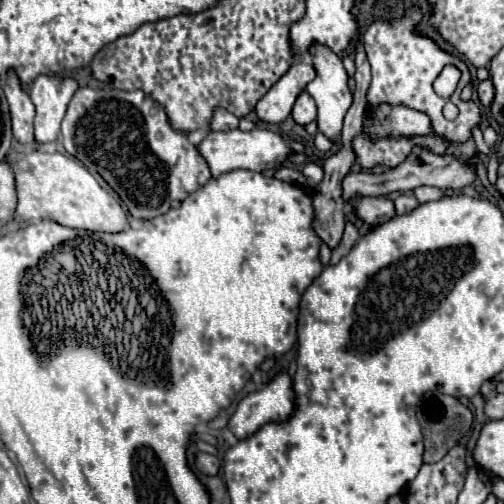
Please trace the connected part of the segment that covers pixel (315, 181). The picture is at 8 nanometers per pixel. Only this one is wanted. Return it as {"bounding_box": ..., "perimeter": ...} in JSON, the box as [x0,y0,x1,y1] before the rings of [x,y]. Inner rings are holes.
{"bounding_box":[302,163,324,188],"perimeter":[[[308,163],[302,170],[310,188],[318,185],[324,177],[323,168],[316,163]]]}

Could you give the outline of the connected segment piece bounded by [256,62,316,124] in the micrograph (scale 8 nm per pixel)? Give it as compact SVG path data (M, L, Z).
M294 62L290 70L258 100L256 114L262 122L280 124L284 122L300 92L304 92L306 84L316 78L316 70L310 62Z

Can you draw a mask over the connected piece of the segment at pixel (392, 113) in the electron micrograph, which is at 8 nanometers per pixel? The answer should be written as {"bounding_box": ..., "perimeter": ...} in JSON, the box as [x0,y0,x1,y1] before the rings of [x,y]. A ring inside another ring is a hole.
{"bounding_box":[364,106,430,138],"perimeter":[[[380,106],[374,114],[374,118],[364,122],[364,128],[372,132],[372,138],[380,138],[380,136],[400,136],[400,134],[430,134],[430,120],[428,116],[424,116],[422,112],[412,112],[410,108],[388,108],[388,106]]]}

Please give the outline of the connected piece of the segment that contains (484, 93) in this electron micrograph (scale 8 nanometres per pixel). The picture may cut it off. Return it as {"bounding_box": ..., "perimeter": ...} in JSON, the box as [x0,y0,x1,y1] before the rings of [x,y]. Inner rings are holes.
{"bounding_box":[478,80,494,108],"perimeter":[[[484,80],[478,84],[478,98],[480,102],[488,108],[492,102],[494,102],[494,86],[492,86],[492,80]]]}

